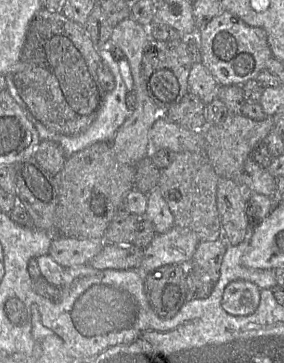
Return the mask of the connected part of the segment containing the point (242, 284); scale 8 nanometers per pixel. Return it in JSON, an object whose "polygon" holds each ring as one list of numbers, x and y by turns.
{"polygon":[[248,281,230,282,224,289,221,305,232,315,249,315,253,313,260,302,260,288]]}

